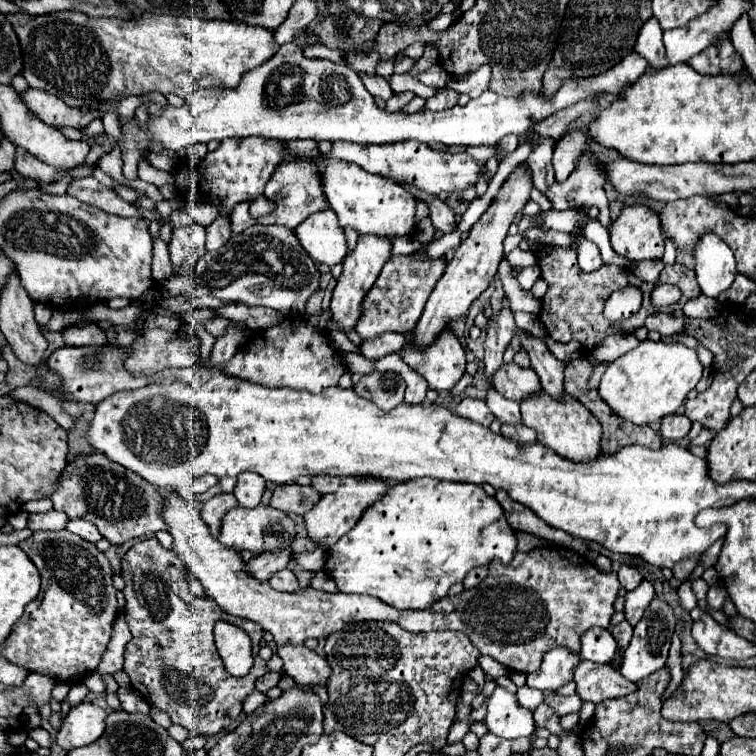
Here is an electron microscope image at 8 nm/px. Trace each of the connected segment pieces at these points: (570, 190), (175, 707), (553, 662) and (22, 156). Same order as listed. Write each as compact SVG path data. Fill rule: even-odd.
M583 154L579 166L565 182L555 182L547 190L547 198L555 206L555 210L569 210L569 208L589 208L597 206L601 210L601 220L609 216L607 196L605 196L605 176L597 158L593 154Z
M157 538L137 542L123 556L125 622L133 634L131 642L125 646L123 670L131 678L131 688L151 706L167 712L173 724L181 724L189 732L211 736L237 720L243 698L253 692L255 680L267 672L265 660L257 656L263 628L249 620L225 614L211 598L195 598L183 570L185 566L177 554L163 548ZM219 620L239 626L249 634L253 666L247 676L235 678L227 674L213 642L213 626Z
M553 648L545 658L543 658L543 664L537 672L531 672L527 674L527 686L529 688L537 688L537 690L557 690L561 686L565 686L567 682L573 680L573 666L579 662L579 656L577 654L571 654L571 652L565 652L565 648Z
M17 148L17 162L15 162L15 172L25 176L25 178L33 178L33 180L41 180L41 182L49 182L51 176L57 172L53 166L43 164L41 160L37 160L35 156L27 154L23 148Z

